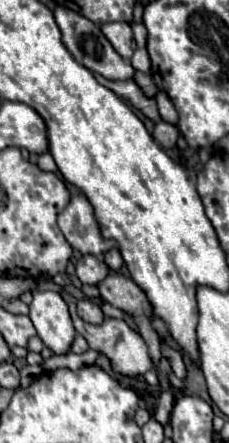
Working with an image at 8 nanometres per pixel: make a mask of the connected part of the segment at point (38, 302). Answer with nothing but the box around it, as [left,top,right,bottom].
[30,291,76,355]

